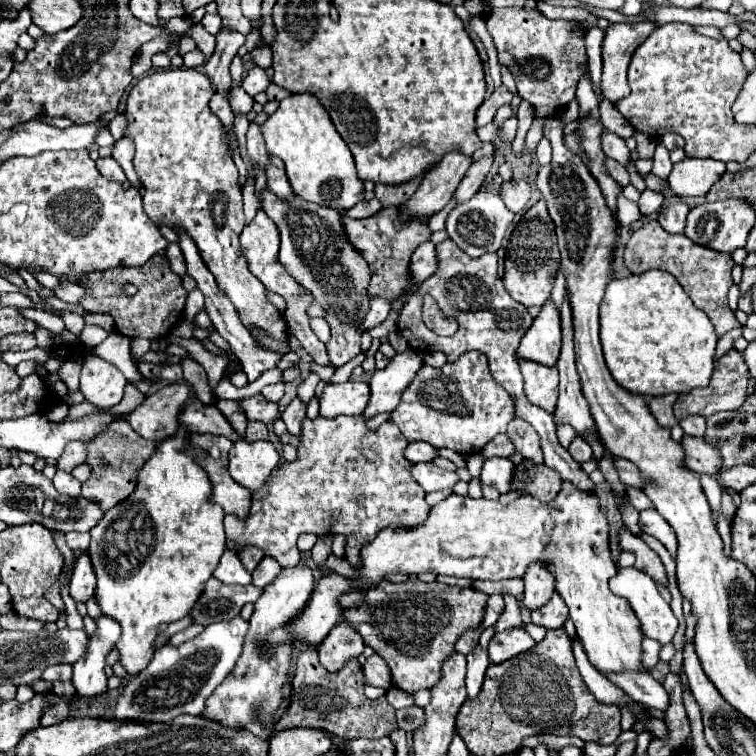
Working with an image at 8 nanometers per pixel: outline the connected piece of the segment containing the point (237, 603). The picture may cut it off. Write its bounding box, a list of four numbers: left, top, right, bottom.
[191,577,261,625]

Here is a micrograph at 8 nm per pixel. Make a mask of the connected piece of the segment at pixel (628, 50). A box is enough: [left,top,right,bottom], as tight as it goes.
[601,21,657,103]

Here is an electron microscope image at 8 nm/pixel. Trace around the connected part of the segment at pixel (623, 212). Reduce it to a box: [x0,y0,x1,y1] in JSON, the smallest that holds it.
[617,195,641,225]

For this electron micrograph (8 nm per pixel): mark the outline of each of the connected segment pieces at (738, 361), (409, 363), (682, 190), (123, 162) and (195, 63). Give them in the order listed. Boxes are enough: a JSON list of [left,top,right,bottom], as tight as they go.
[[673,349,749,421],[363,349,421,417],[667,157,725,197],[113,135,143,189],[183,49,205,67]]

